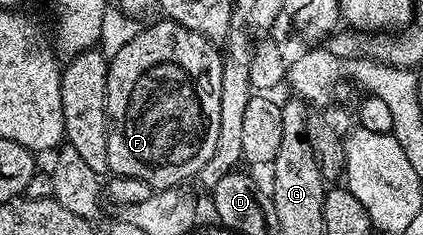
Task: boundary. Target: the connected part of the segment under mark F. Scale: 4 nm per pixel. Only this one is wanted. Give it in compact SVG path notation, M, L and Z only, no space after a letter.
M159 18L155 24L150 24L139 30L119 52L109 57L108 63L108 94L106 95L106 113L110 119L108 130L108 166L110 172L116 176L128 178L140 178L140 182L148 182L151 190L164 188L177 188L185 185L186 179L197 177L198 171L212 158L212 150L216 150L216 138L220 138L220 82L222 81L222 58L223 53L215 41L196 34L196 30L188 30L180 26L174 20Z

